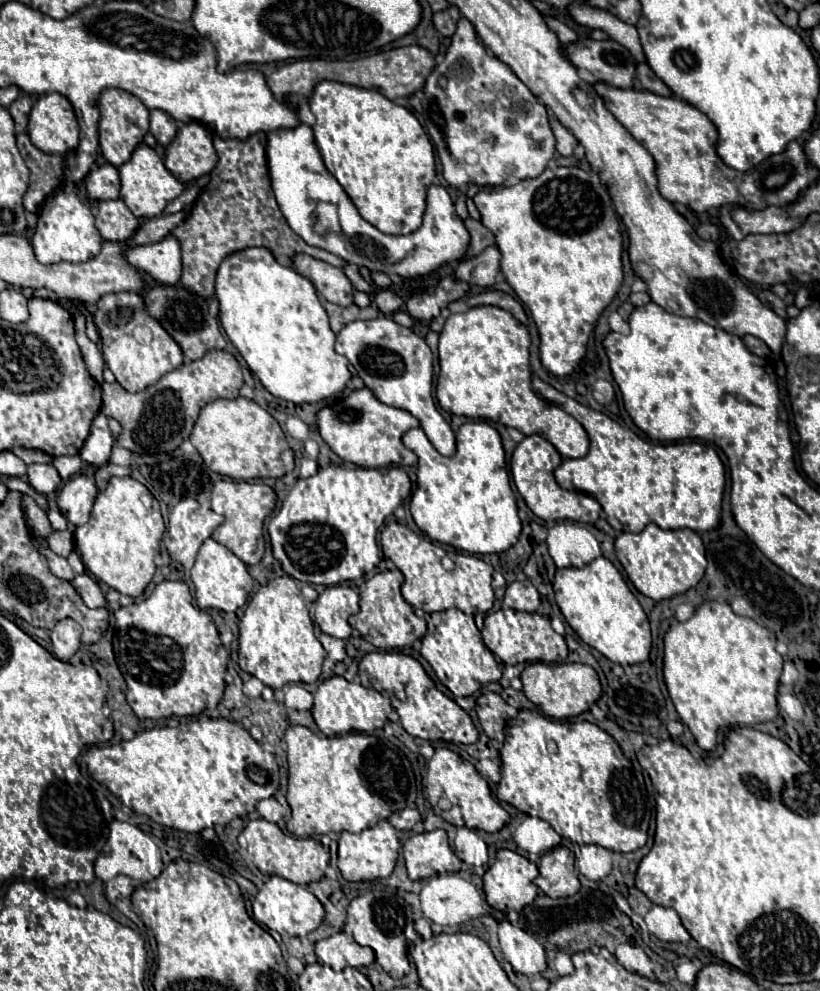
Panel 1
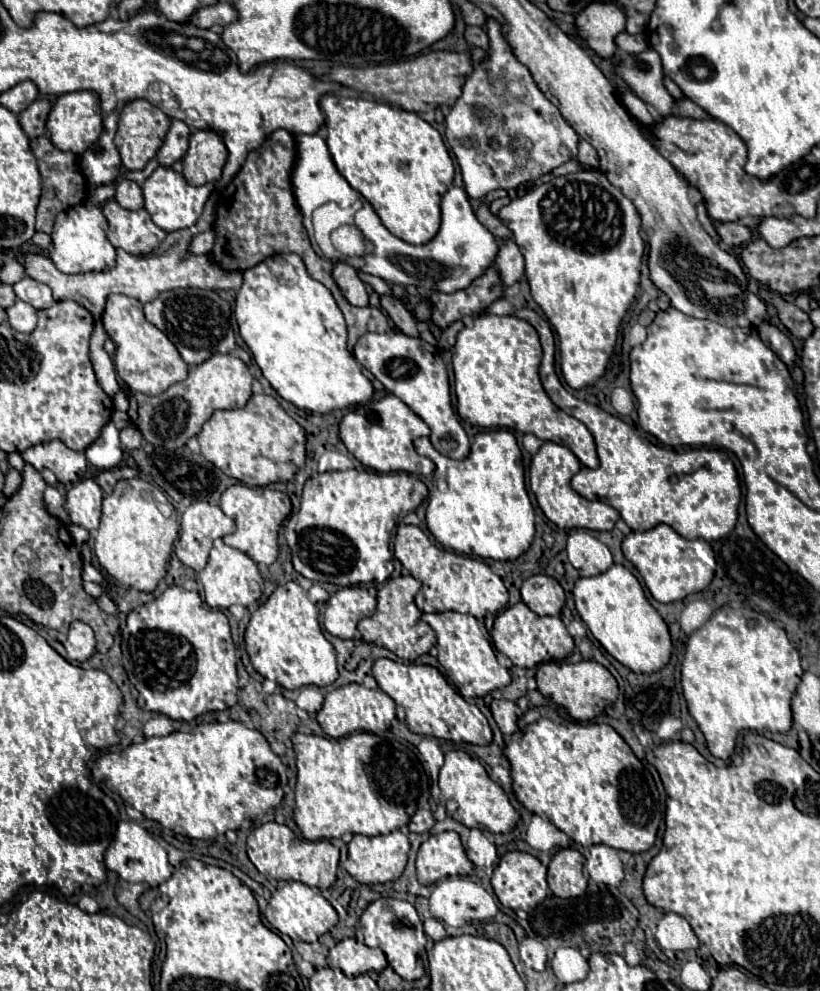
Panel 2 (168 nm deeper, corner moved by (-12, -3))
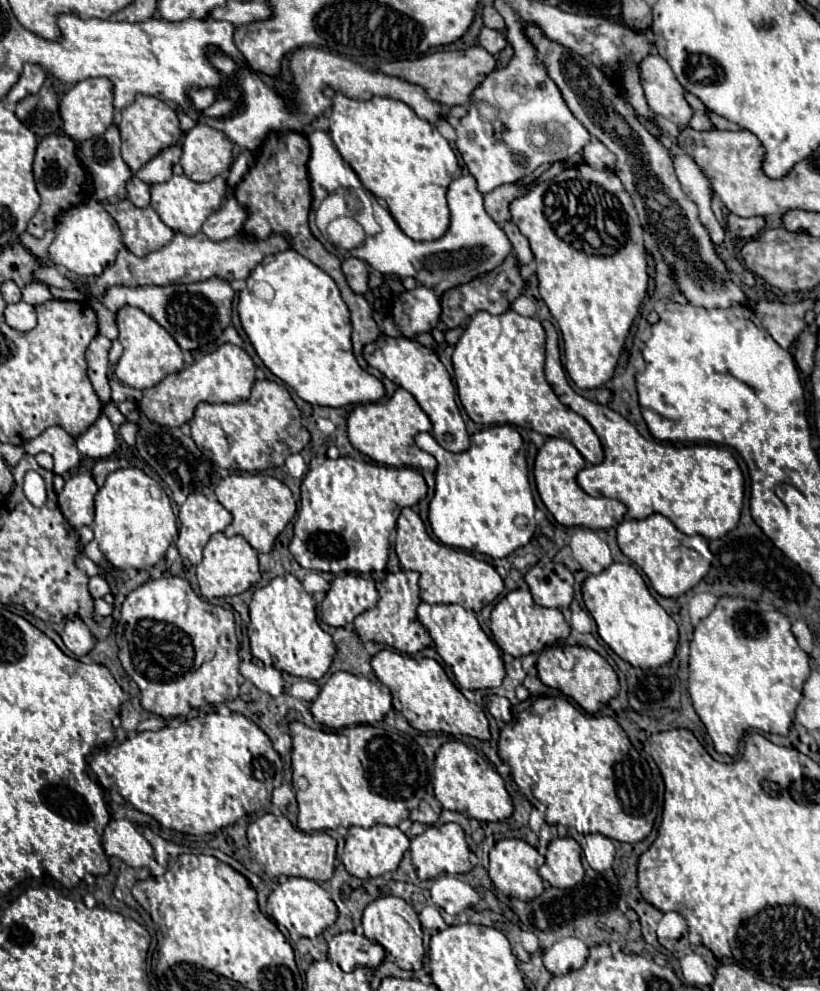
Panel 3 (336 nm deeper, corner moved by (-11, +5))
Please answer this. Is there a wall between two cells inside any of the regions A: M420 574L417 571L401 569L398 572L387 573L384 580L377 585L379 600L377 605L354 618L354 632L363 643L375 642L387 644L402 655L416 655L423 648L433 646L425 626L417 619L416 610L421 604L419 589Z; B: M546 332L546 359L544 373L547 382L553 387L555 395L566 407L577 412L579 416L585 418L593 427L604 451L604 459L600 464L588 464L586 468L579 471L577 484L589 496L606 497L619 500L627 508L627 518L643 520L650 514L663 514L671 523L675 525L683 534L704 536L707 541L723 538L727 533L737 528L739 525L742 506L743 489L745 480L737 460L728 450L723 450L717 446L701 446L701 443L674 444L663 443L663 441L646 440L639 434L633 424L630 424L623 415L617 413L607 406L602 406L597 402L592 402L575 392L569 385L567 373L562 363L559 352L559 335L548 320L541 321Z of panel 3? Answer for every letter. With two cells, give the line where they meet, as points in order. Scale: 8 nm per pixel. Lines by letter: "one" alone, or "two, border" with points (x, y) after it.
A: one
B: one

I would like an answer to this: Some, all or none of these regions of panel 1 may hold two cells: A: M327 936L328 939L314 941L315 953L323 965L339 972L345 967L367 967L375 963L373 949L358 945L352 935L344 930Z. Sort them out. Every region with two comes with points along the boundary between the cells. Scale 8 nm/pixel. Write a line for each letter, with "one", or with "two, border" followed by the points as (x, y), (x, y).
A: one

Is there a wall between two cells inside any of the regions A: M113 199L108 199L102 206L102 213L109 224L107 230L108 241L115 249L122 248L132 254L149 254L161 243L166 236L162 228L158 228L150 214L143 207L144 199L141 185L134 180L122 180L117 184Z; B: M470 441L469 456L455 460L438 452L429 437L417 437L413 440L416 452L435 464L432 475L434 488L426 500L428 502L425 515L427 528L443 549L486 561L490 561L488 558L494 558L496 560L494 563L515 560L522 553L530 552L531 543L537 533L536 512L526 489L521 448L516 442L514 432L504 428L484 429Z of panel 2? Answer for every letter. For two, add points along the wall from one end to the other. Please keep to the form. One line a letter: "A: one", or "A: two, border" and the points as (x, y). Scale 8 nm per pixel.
A: two, border (113, 199), (127, 209), (142, 207)
B: one

